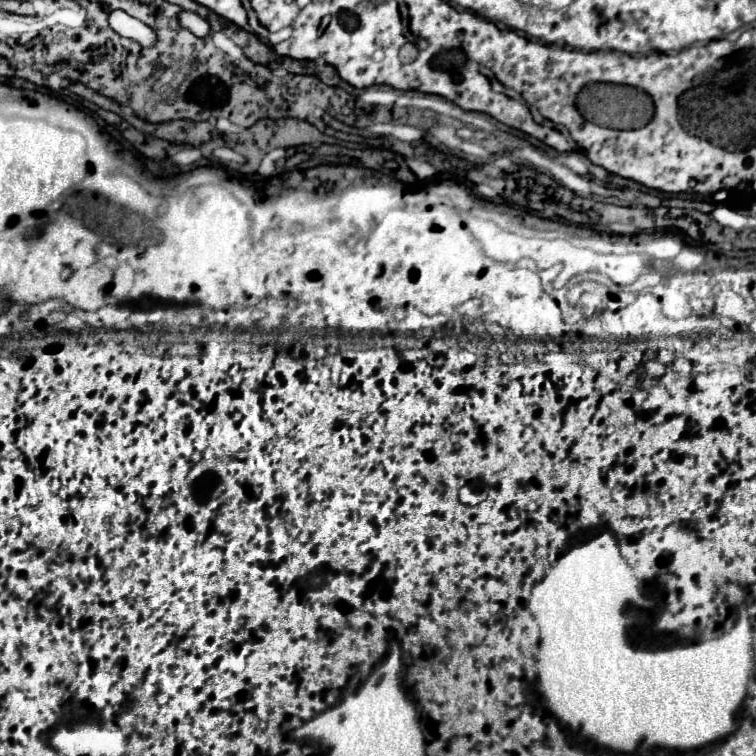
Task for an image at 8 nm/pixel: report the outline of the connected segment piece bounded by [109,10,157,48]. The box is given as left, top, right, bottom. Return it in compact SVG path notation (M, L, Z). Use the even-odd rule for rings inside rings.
M113 10L109 14L109 26L121 34L121 36L127 36L131 40L137 40L141 46L153 46L157 42L157 34L145 26L141 20L137 20L133 16L129 16L127 12L123 10Z

